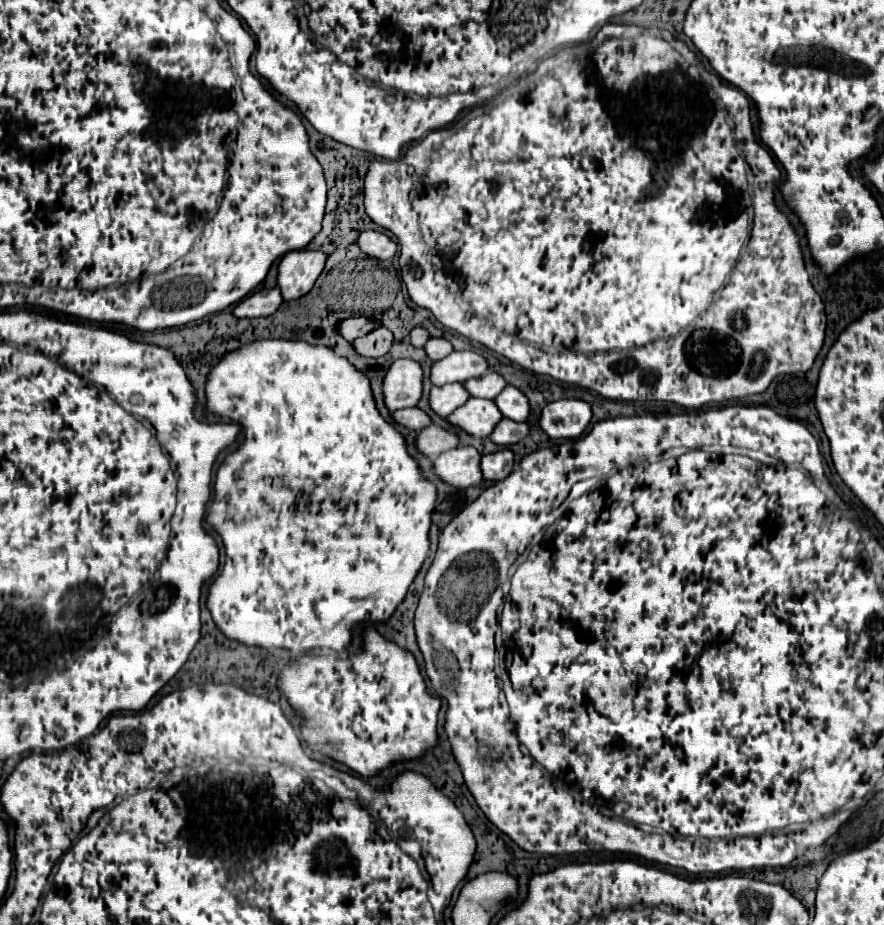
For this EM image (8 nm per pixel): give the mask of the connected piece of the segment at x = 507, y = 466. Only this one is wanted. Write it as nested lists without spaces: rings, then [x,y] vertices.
[[[500,449],[480,459],[480,471],[486,481],[502,481],[504,477],[510,475],[512,465],[514,465],[514,453],[510,449]]]

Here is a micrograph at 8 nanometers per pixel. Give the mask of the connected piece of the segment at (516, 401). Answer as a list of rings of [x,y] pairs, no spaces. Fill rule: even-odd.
[[[512,385],[504,387],[504,391],[500,391],[500,395],[494,399],[494,403],[506,419],[512,419],[512,421],[526,421],[528,419],[528,413],[530,413],[528,399],[522,391],[518,391]]]

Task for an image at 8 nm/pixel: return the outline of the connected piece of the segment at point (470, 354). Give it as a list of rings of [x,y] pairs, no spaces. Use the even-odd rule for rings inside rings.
[[[454,351],[452,355],[432,363],[430,381],[432,385],[446,385],[446,383],[464,383],[472,377],[484,375],[488,363],[474,351]]]

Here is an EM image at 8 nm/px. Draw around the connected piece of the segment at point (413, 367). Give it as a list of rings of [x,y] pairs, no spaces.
[[[396,359],[382,383],[384,405],[390,411],[414,407],[422,397],[422,369],[412,359]]]

